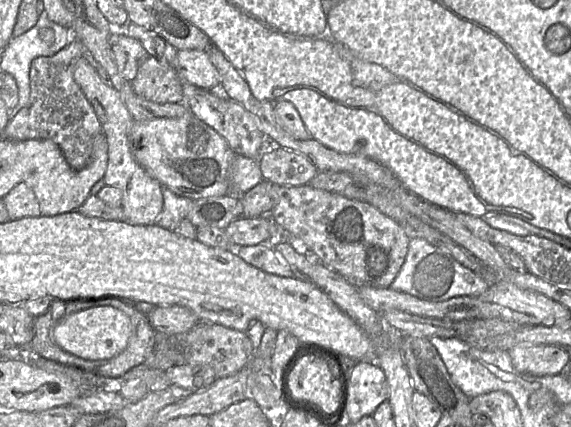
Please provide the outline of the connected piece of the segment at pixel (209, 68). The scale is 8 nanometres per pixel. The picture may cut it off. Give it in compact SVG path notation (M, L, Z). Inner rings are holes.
M177 50L175 69L180 78L205 90L221 87L220 75L206 51Z

